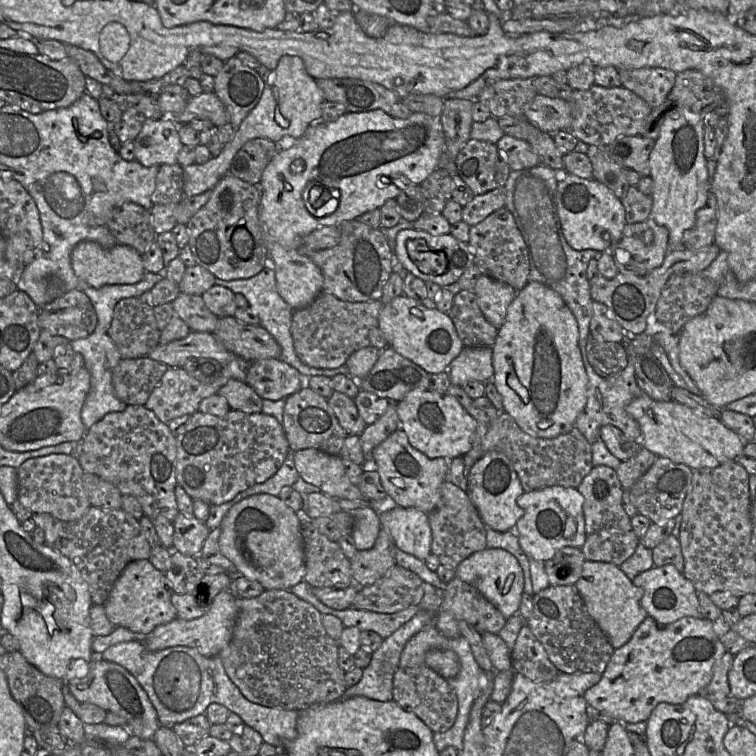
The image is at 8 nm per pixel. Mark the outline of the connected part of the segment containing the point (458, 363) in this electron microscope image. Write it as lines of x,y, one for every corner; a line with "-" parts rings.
464,347
447,368
451,384
462,387
470,381
493,381
492,355
491,347

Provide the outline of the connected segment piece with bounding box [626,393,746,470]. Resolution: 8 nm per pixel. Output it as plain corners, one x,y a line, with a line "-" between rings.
642,393
626,407
627,413
639,424
643,447
658,457
669,458
678,464
685,464
693,470
716,467
732,461
742,454
743,439
720,419
707,416
675,401
656,401

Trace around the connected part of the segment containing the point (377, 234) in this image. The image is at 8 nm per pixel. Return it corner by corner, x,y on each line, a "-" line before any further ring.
357,220
344,221
339,228
339,243
331,249
316,251
310,257
323,276
323,291
347,302
380,300
396,261
385,235
381,229
371,228

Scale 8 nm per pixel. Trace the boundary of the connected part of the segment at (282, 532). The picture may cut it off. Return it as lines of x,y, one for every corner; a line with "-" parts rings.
258,494
242,500
225,515
220,529
220,551
233,563
237,575
259,582
265,590
289,591
304,581
302,523
278,497

